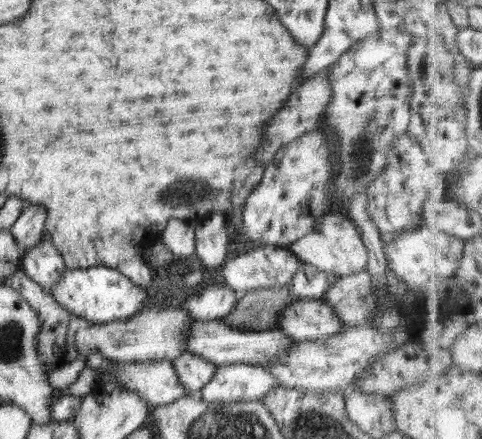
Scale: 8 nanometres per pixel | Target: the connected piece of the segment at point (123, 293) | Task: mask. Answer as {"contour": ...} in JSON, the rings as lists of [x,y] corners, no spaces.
{"contour":[[[104,265],[66,269],[48,293],[64,310],[96,324],[129,319],[146,304],[146,288],[134,284],[119,270]]]}

